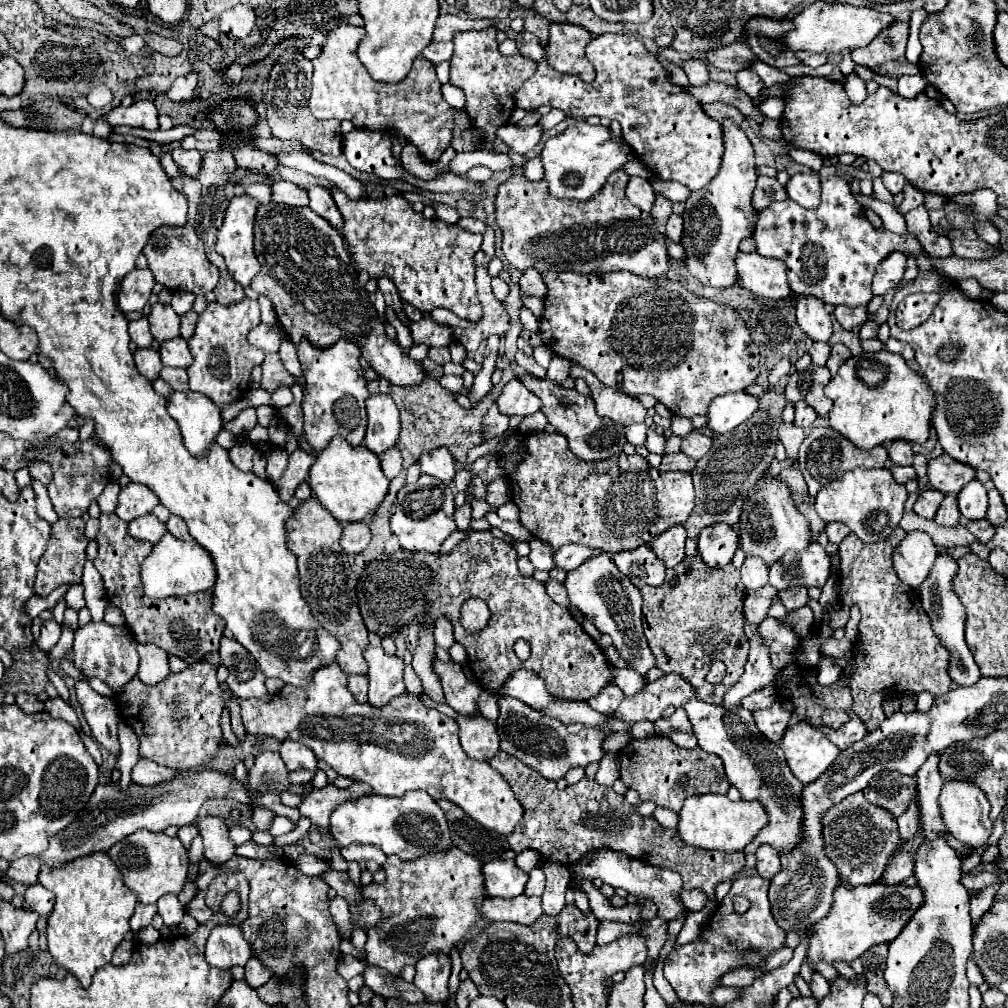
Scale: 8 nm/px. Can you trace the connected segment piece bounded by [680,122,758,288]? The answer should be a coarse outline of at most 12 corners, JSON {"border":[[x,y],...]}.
{"border":[[724,122],[718,176],[686,202],[680,244],[704,286],[738,280],[756,186],[748,136]]}

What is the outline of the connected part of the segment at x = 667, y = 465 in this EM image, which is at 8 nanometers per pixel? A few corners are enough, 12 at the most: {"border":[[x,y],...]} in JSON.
{"border":[[678,454],[662,456],[660,470],[692,472],[696,460]]}

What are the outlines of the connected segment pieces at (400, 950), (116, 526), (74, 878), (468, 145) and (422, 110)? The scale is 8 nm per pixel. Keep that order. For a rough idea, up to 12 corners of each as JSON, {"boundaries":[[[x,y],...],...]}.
{"boundaries":[[[456,846],[362,886],[384,914],[366,960],[394,976],[482,918],[482,864]],[[102,514],[94,566],[140,644],[200,662],[224,620],[212,592],[148,598],[152,544]],[[106,852],[40,868],[48,952],[88,988],[138,898]],[[496,28],[454,34],[450,84],[466,94],[470,127],[456,152],[508,152],[496,140],[512,88],[532,62],[502,56]],[[364,28],[330,30],[312,60],[320,120],[400,130],[428,162],[455,110],[434,64],[376,82],[356,56]]]}

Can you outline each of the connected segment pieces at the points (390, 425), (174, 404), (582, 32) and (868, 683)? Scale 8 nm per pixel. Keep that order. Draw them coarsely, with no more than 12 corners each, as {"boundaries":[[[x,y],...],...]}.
{"boundaries":[[[388,394],[366,400],[364,446],[382,454],[398,442],[400,416]],[[174,392],[168,414],[188,452],[204,458],[222,430],[220,408]],[[554,22],[546,46],[558,72],[594,80],[584,56],[592,34],[570,22]],[[888,540],[840,544],[840,600],[860,608],[852,710],[950,690],[948,650]]]}

